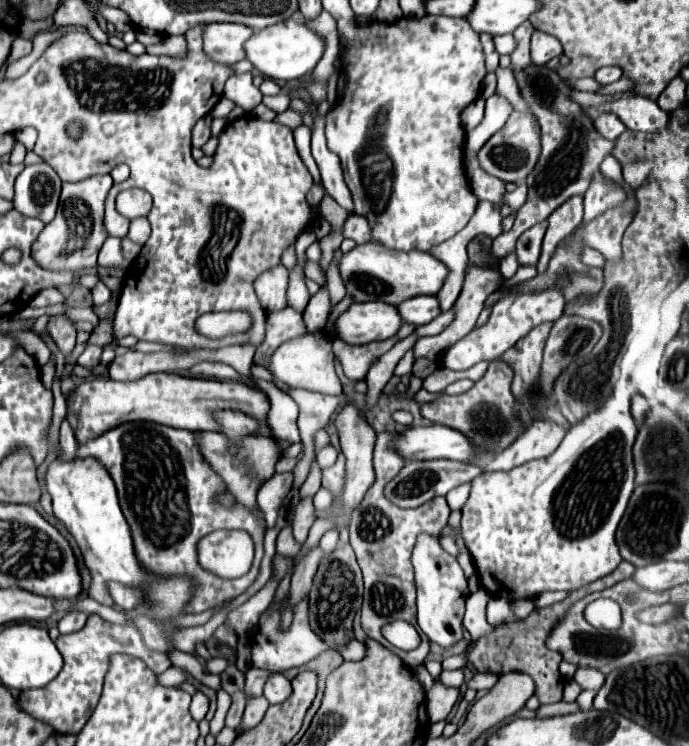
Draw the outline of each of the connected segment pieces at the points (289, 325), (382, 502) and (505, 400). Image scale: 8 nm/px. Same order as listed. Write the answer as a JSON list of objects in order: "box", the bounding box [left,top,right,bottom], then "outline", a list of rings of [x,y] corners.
[{"box":[255,306,307,366],"outline":[[[289,306],[269,314],[269,326],[265,332],[265,342],[255,352],[255,364],[265,366],[269,362],[269,356],[273,354],[273,348],[281,346],[283,340],[287,340],[287,338],[291,340],[293,336],[301,336],[301,332],[305,332],[305,330],[307,328],[303,324],[301,314]]]},{"box":[349,432,449,668],"outline":[[[383,432],[377,436],[377,444],[375,444],[375,454],[373,454],[373,470],[375,470],[375,482],[371,484],[371,488],[365,492],[365,498],[355,506],[355,510],[351,512],[349,518],[349,538],[351,538],[351,546],[357,554],[357,562],[363,570],[363,578],[365,578],[365,596],[363,596],[363,608],[361,608],[361,626],[365,630],[365,634],[377,642],[381,642],[383,646],[387,646],[389,650],[393,650],[397,656],[401,656],[401,660],[409,666],[409,668],[417,668],[423,664],[423,654],[427,654],[427,636],[421,636],[421,646],[417,650],[411,652],[403,652],[395,646],[391,646],[383,634],[381,628],[391,620],[405,620],[413,626],[417,626],[415,620],[415,582],[413,582],[413,566],[411,566],[411,550],[413,544],[417,540],[419,532],[429,532],[433,536],[439,536],[441,528],[447,524],[449,520],[449,506],[447,500],[437,496],[429,502],[425,502],[419,508],[397,508],[395,504],[389,504],[389,500],[385,500],[383,496],[383,486],[399,472],[399,468],[403,466],[401,456],[397,456],[397,452],[391,452],[389,442],[395,438],[395,434],[391,432]]]},{"box":[421,360,527,458],"outline":[[[493,360],[485,376],[477,380],[471,390],[421,404],[421,416],[433,424],[443,424],[453,430],[459,430],[469,438],[469,442],[479,452],[493,458],[495,454],[509,448],[527,428],[515,414],[515,398],[511,394],[511,382],[513,382],[513,368],[503,360]]]}]

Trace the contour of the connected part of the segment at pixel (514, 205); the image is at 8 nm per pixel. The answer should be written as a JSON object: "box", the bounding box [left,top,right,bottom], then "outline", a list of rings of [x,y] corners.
{"box":[503,184,527,212],"outline":[[[519,184],[513,192],[505,192],[503,202],[505,202],[505,206],[509,206],[515,212],[525,204],[525,196],[527,196],[527,188],[525,188],[525,184]]]}

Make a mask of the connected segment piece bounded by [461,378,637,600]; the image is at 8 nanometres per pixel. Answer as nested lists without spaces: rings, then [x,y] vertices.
[[[621,378],[601,410],[571,426],[551,456],[527,462],[509,472],[481,474],[473,480],[471,496],[461,510],[461,530],[473,554],[481,586],[491,596],[523,600],[547,590],[569,592],[579,588],[579,584],[589,584],[611,574],[619,566],[621,554],[615,544],[615,530],[635,488],[631,448],[637,426],[629,410],[635,392],[635,384],[629,378]]]

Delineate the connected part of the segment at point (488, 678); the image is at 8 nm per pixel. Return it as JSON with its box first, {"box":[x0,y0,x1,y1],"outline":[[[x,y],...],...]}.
{"box":[469,672,499,690],"outline":[[[477,672],[471,682],[469,682],[469,688],[475,688],[475,690],[491,690],[491,686],[499,680],[497,674],[493,672]]]}

